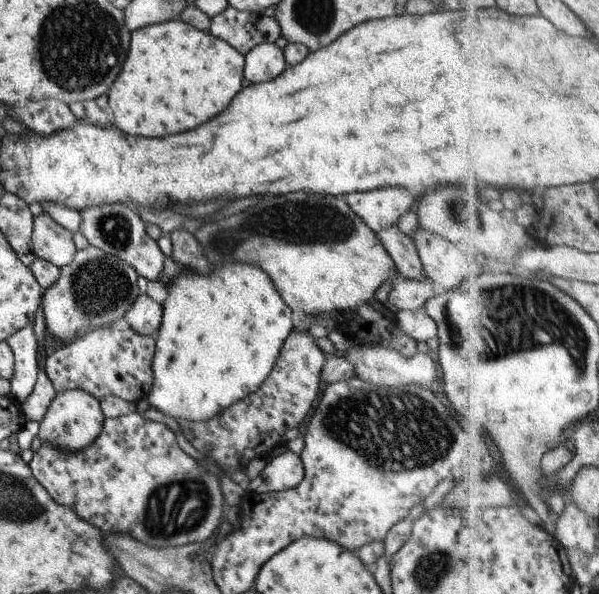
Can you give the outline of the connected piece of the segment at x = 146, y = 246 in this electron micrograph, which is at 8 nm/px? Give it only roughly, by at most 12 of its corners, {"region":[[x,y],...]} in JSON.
{"region":[[122,203],[88,207],[88,244],[159,280],[165,256]]}

